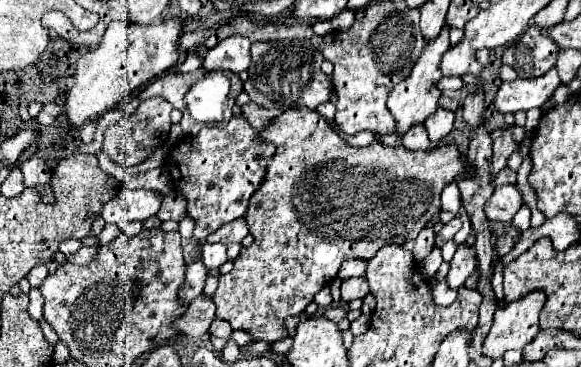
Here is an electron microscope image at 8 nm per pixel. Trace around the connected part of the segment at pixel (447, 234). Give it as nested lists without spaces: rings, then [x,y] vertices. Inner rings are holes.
[[[459,217],[451,219],[451,221],[449,221],[447,225],[443,225],[443,229],[437,233],[437,237],[435,237],[435,243],[437,243],[437,245],[443,245],[445,241],[453,239],[453,235],[455,235],[459,229],[461,229],[461,219],[459,219]]]

